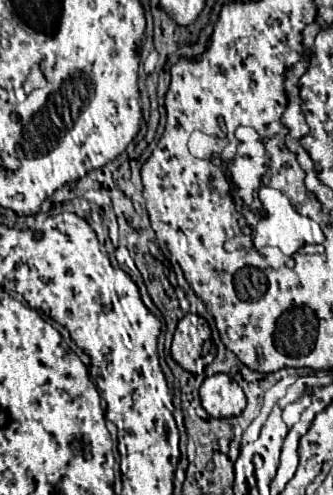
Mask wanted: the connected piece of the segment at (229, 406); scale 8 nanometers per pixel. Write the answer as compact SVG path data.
M224 373L206 377L200 387L200 401L210 417L234 417L246 407L244 391Z

